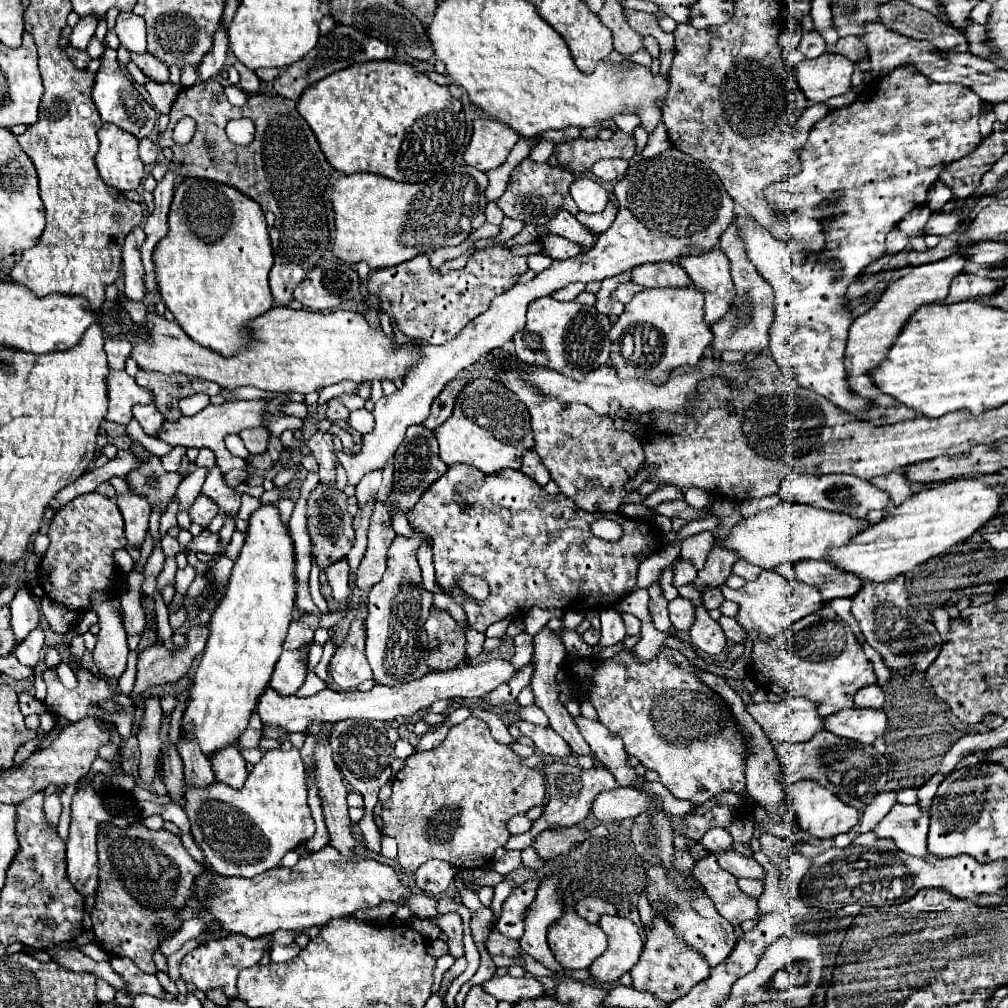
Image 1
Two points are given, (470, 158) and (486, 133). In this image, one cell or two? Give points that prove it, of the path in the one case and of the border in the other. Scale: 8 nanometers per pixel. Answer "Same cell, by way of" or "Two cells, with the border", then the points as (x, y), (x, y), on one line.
Same cell, by way of (485, 149)

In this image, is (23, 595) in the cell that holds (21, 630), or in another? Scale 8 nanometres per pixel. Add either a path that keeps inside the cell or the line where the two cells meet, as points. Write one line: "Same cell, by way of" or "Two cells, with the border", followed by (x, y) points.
Same cell, by way of (21, 613)

